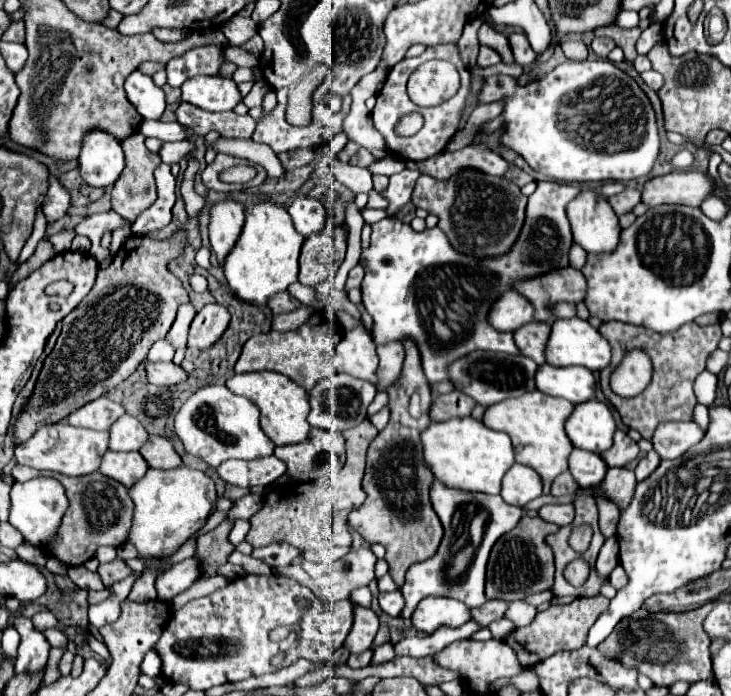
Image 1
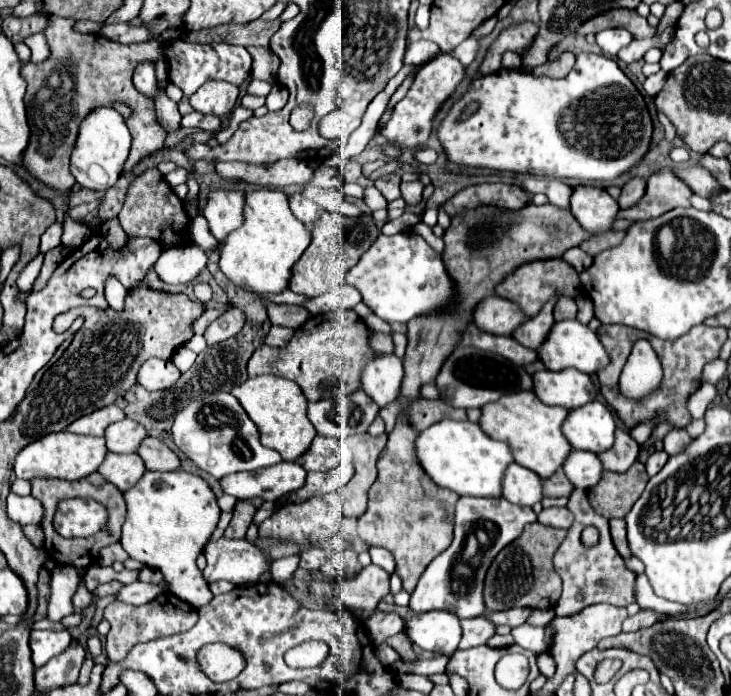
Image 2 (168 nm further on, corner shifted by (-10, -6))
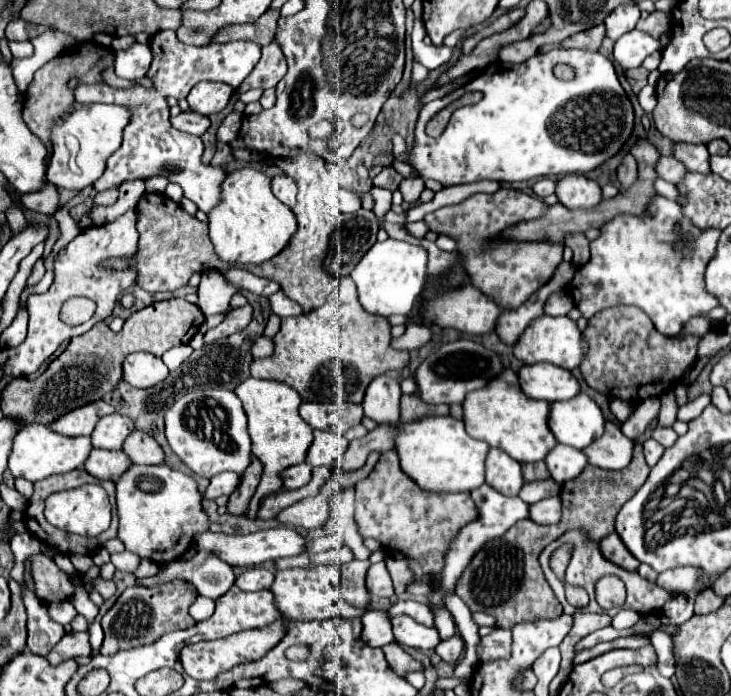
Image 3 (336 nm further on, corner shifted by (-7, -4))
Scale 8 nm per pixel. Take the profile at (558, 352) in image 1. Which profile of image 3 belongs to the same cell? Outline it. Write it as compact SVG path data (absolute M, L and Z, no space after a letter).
M539 316L533 324L529 324L529 328L521 334L521 340L517 340L517 346L513 346L513 354L517 360L521 360L523 364L535 364L535 362L551 362L555 366L573 370L581 364L583 354L587 352L585 348L587 344L583 342L583 334L579 332L577 324L567 318L553 318L553 316Z

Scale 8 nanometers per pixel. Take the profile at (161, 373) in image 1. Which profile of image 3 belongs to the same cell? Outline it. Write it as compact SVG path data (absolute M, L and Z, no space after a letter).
M133 352L123 360L123 380L135 388L151 388L169 374L161 358L147 352Z

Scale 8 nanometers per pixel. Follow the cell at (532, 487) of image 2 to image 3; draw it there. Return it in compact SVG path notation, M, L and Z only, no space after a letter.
M489 448L485 460L485 482L505 496L517 496L523 486L521 464L497 448Z

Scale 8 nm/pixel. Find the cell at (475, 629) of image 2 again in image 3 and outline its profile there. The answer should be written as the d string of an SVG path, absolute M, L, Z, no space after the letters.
M453 636L453 638L445 640L445 642L441 642L441 644L435 648L435 652L441 656L443 662L455 664L455 662L461 658L461 652L463 652L463 640L461 640L459 636Z

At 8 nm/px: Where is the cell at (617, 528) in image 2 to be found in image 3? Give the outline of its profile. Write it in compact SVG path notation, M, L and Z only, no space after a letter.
M615 532L609 534L607 538L603 538L601 544L599 544L599 548L601 548L601 554L605 558L609 558L609 562L613 562L619 568L625 568L629 572L637 572L639 560L625 548L625 544L621 542L621 538Z

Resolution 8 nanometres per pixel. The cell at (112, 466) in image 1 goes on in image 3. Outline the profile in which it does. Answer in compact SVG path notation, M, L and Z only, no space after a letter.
M93 450L89 454L89 460L85 460L85 470L99 478L99 480L117 480L127 468L131 466L131 460L121 450Z

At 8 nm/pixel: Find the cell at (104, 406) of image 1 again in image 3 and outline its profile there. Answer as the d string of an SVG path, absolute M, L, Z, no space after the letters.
M95 400L93 404L85 404L81 408L75 408L73 412L67 412L65 416L53 420L49 428L53 432L59 432L63 436L89 436L101 416L107 416L115 412L115 408L103 400Z

